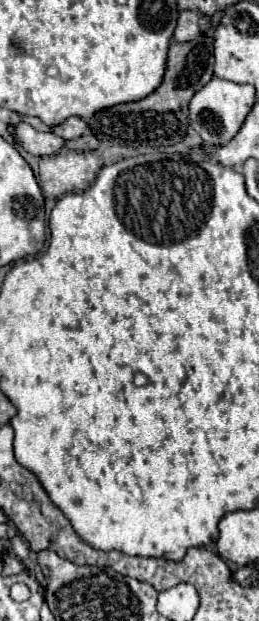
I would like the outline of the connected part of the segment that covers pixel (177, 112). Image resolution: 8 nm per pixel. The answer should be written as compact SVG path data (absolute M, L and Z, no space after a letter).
M204 34L190 44L170 44L162 84L144 100L118 104L96 112L86 120L100 146L170 146L184 138L188 126L188 102L214 76L214 40Z

